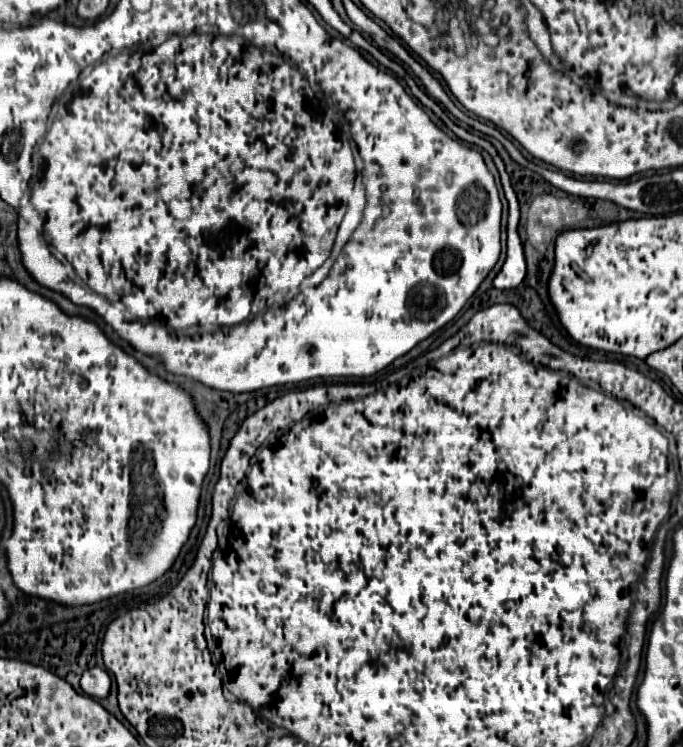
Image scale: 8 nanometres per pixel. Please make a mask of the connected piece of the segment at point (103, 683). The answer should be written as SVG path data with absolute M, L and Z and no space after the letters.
M96 666L96 668L90 668L82 674L80 686L92 698L106 698L110 692L110 676L106 670Z

